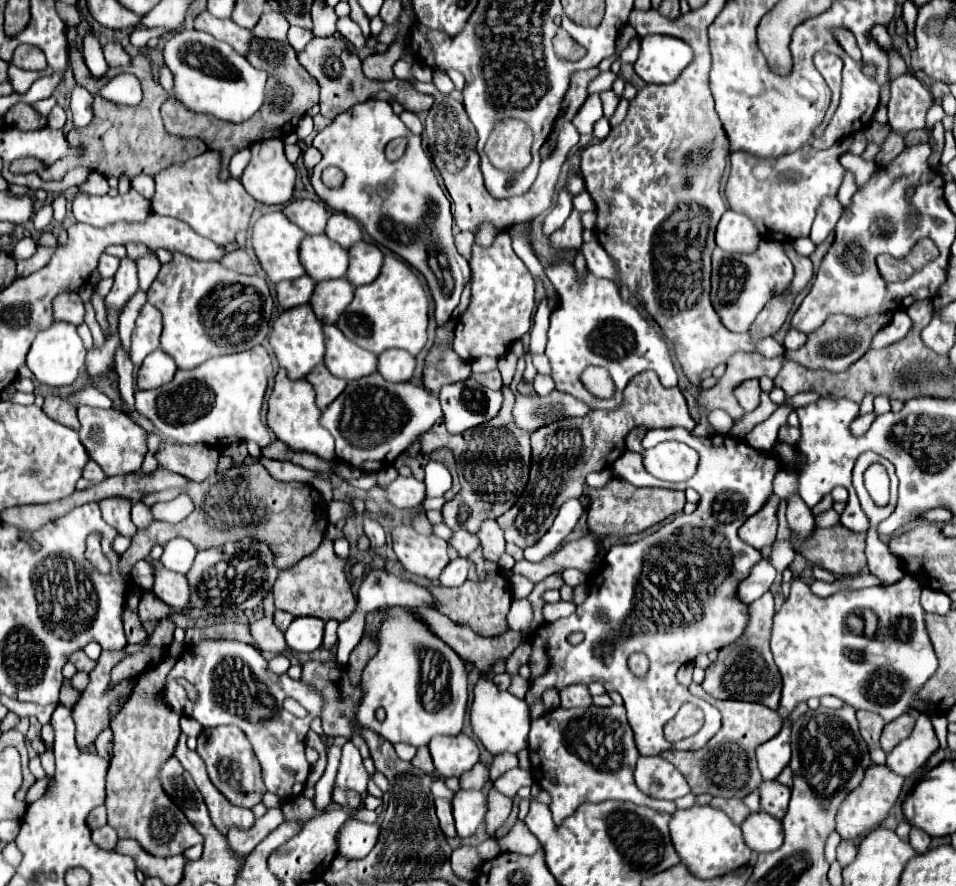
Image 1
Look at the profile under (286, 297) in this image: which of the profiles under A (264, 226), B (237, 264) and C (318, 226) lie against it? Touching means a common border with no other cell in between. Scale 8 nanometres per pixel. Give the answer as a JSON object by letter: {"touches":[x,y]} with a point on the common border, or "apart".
{"A":{"touches":[290,279]},"B":"apart","C":"apart"}

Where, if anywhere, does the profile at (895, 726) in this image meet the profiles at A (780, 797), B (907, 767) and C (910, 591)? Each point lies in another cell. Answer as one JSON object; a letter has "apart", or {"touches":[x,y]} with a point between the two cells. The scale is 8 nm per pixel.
{"A":"apart","B":{"touches":[906,737]},"C":{"touches":[897,716]}}

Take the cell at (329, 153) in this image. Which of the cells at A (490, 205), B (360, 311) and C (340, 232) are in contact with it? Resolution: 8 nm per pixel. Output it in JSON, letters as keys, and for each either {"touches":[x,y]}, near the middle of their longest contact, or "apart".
{"A":{"touches":[441,184]},"B":{"touches":[415,271]},"C":{"touches":[352,217]}}

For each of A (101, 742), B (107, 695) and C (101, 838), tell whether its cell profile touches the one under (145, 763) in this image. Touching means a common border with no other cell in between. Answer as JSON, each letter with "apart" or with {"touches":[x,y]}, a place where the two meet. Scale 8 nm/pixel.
{"A":{"touches":[112,742]},"B":{"touches":[134,689]},"C":{"touches":[114,829]}}

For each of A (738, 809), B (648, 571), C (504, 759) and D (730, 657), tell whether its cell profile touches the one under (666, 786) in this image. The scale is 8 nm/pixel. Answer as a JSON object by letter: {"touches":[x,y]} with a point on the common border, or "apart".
{"A":"apart","B":{"touches":[649,755]},"C":"apart","D":"apart"}

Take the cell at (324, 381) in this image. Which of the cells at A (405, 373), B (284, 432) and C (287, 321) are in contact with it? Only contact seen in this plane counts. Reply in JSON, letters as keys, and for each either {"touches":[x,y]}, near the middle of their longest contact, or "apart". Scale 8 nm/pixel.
{"A":"apart","B":{"touches":[314,392]},"C":{"touches":[313,368]}}

